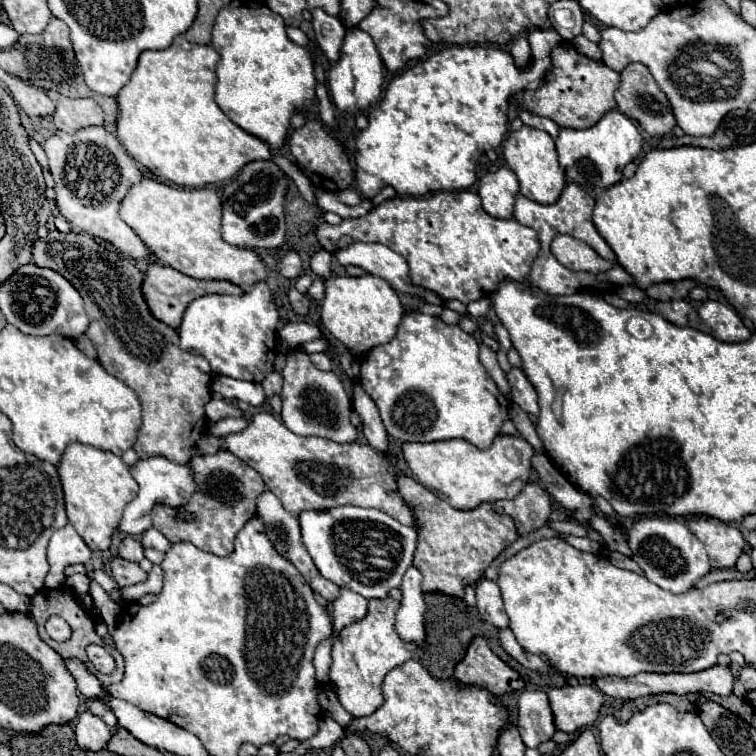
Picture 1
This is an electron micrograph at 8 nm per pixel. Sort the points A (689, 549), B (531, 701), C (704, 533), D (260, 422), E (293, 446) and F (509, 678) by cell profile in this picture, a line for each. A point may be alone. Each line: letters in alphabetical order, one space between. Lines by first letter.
A
B
C
D E
F

